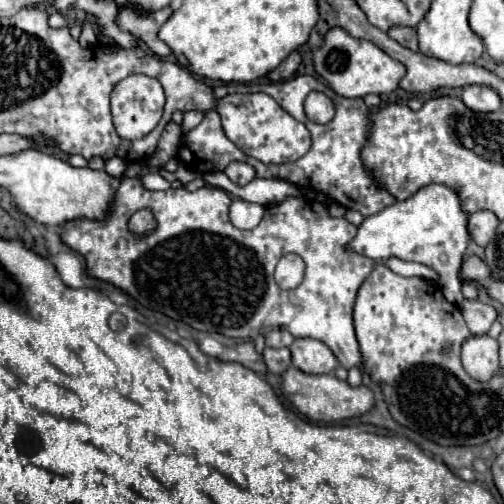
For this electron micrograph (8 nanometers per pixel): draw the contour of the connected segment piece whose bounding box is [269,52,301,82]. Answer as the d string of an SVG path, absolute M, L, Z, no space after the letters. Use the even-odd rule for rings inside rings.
M291 52L291 54L289 54L289 56L275 68L275 70L269 72L269 80L279 82L279 80L287 80L287 78L291 78L291 76L297 72L299 62L301 62L299 52Z

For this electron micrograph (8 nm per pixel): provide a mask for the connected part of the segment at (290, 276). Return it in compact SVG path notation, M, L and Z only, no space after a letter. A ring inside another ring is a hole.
M285 254L275 268L275 280L281 288L295 288L303 280L303 260L295 254Z

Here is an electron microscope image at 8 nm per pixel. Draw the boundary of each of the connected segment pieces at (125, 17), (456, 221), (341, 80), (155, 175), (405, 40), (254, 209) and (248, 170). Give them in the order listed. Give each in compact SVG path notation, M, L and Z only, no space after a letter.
M121 6L119 14L117 14L117 26L123 32L131 32L141 42L145 42L153 54L165 58L167 54L171 54L171 48L157 38L157 32L167 22L171 12L173 10L169 6L155 10L155 12L149 12L149 14L141 14L131 6Z
M429 184L411 198L395 202L383 208L379 214L365 218L349 248L375 262L383 262L391 256L397 256L401 260L411 260L433 268L439 274L439 286L445 298L459 306L463 302L459 266L471 240L467 220L469 216L467 212L463 212L459 194L453 188Z
M333 28L325 36L325 44L313 52L315 70L323 76L329 86L343 98L363 98L367 94L391 94L399 88L399 80L403 78L403 64L387 56L379 46L369 40L359 40L349 36L341 28Z
M149 172L147 176L143 176L143 184L145 184L145 188L149 188L149 190L167 190L171 184L159 174L159 172Z
M397 26L397 28L391 28L391 30L389 30L389 36L391 36L393 40L397 40L399 44L411 48L413 52L417 50L417 34L415 34L415 28Z
M235 198L229 208L229 218L231 218L233 226L237 226L241 230L251 230L259 224L259 220L263 218L263 212L265 212L265 206Z
M231 162L227 168L225 168L225 174L239 186L245 186L249 184L253 178L255 178L255 168L249 166L247 162Z

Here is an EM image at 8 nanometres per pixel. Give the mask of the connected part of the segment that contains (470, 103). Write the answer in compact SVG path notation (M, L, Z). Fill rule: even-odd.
M473 84L463 88L461 100L465 102L467 108L475 112L495 112L501 108L499 94L493 88L487 88L485 84Z

